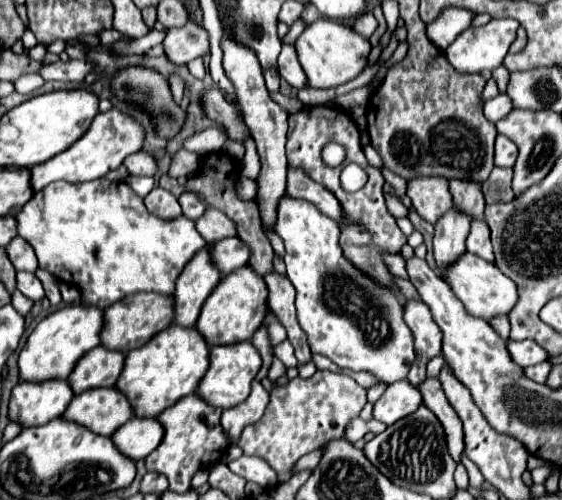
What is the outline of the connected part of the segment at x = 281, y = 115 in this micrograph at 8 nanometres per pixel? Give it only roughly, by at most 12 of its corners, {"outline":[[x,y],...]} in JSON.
{"outline":[[225,29],[223,69],[257,145],[261,225],[285,195],[287,111]]}

